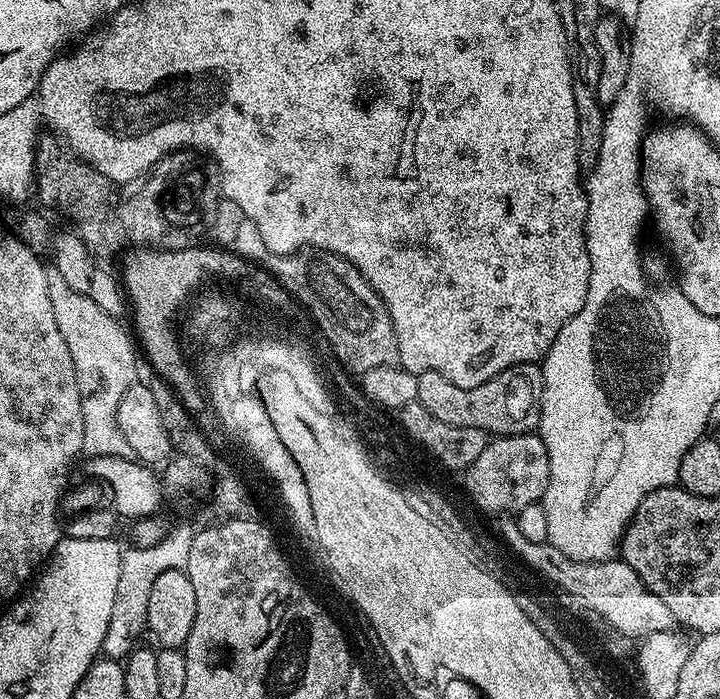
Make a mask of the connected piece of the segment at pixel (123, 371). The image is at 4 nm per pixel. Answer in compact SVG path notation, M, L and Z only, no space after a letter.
M49 275L48 289L50 307L54 309L54 318L58 322L62 339L70 349L70 358L74 361L74 374L78 378L78 394L82 402L84 452L89 457L131 457L130 442L126 442L118 426L118 402L122 400L122 394L126 394L126 390L130 390L130 386L137 383L137 345L129 329L124 329L117 317L106 314L102 306L94 306L90 298L66 286L62 277Z

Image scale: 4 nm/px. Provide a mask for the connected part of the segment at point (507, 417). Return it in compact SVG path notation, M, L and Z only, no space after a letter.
M539 363L516 364L513 368L507 368L498 373L494 378L490 378L482 386L473 388L463 388L454 386L450 378L446 378L437 372L421 372L417 375L418 394L417 401L434 418L439 418L450 426L470 426L483 432L487 432L489 437L498 436L527 436L535 433L540 427L540 403L544 393L544 374Z

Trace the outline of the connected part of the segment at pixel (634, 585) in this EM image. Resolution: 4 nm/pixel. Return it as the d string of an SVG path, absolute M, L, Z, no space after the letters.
M528 542L528 546L532 548L524 546L522 552L528 561L532 561L532 564L541 571L540 573L547 573L553 580L558 580L565 588L571 589L571 592L581 597L587 605L599 609L609 620L615 621L615 624L624 631L638 633L659 626L663 632L667 632L673 627L674 619L666 602L660 600L658 594L648 591L640 575L631 566L624 568L627 562L622 558L601 560L593 565L573 564L564 559L560 550L552 544Z

